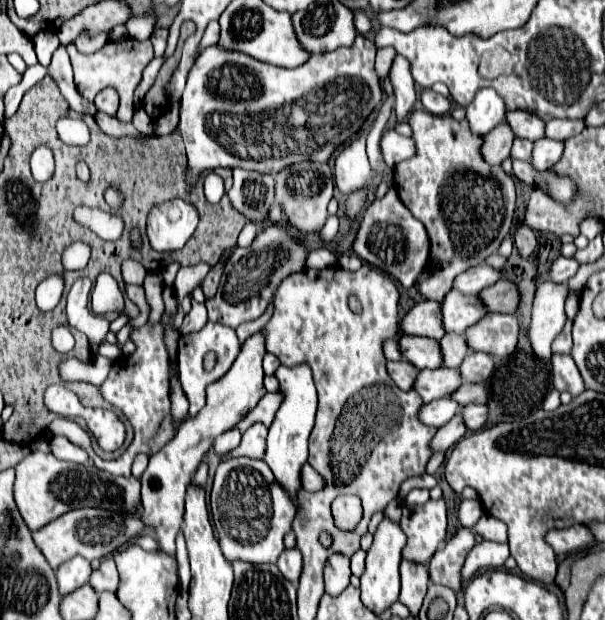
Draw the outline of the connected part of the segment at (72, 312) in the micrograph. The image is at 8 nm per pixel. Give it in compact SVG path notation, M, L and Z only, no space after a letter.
M81 277L73 283L67 295L67 319L69 325L85 333L91 343L101 343L103 337L109 333L109 321L89 311L89 291L91 281L87 277Z

